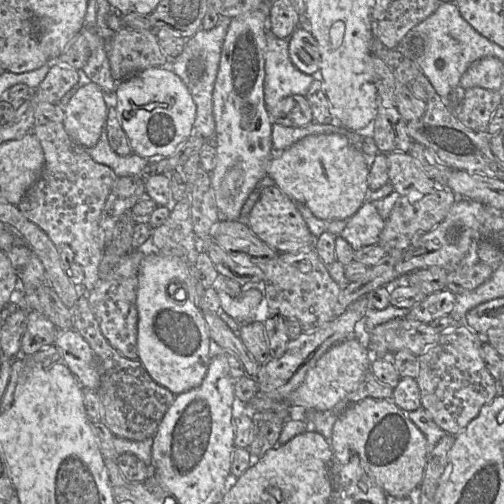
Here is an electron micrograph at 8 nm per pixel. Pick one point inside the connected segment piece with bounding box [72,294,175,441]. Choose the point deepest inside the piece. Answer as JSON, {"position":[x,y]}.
{"position":[132,404]}

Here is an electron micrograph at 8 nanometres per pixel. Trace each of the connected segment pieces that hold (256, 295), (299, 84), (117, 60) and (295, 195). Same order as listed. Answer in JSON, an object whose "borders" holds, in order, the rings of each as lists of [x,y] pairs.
{"borders":[[[[219,282],[216,286],[221,309],[239,323],[246,323],[254,320],[254,311],[263,298],[262,292],[257,289],[243,291],[240,297],[232,298],[222,288]]],[[[266,31],[264,101],[270,113],[285,97],[305,96],[315,76],[301,72],[292,63],[288,51],[288,39],[276,37]]],[[[121,29],[106,42],[106,52],[111,75],[118,83],[145,69],[167,63],[155,30]]],[[[339,133],[310,134],[293,143],[267,166],[267,175],[288,197],[307,206],[319,219],[348,220],[366,201],[370,160]]]]}

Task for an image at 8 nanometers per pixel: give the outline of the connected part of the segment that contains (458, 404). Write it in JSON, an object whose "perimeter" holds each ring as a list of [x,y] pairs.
{"perimeter":[[[463,323],[440,333],[437,343],[418,356],[419,374],[416,381],[421,406],[447,434],[456,436],[478,415],[483,405],[501,392],[499,382],[488,372],[482,358],[483,341],[483,336]]]}

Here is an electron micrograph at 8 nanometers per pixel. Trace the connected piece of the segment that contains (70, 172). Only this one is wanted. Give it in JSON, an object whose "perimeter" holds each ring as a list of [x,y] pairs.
{"perimeter":[[[63,123],[35,125],[31,133],[42,146],[44,168],[17,206],[28,220],[49,236],[58,249],[61,245],[69,245],[73,249],[76,261],[84,272],[82,288],[91,291],[100,280],[99,265],[104,251],[101,214],[119,177],[110,167],[95,162],[87,148],[78,145],[68,135]]]}

